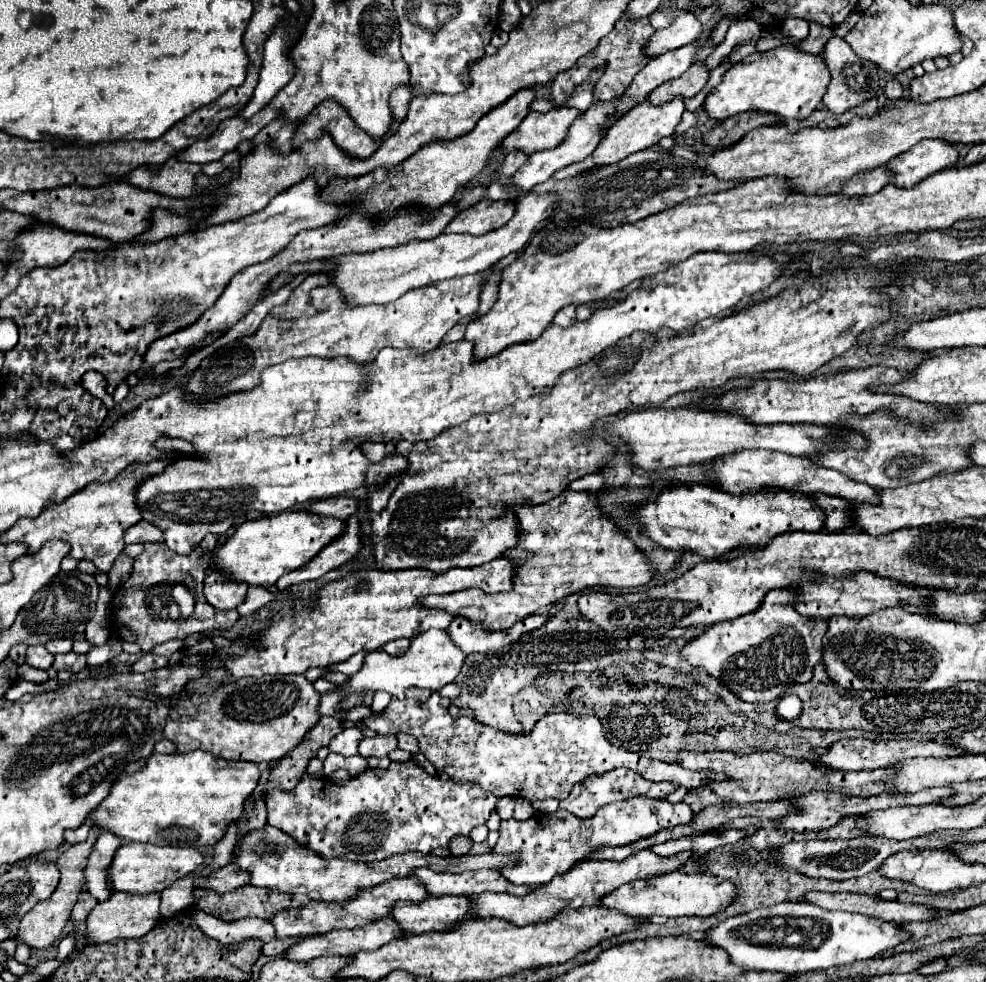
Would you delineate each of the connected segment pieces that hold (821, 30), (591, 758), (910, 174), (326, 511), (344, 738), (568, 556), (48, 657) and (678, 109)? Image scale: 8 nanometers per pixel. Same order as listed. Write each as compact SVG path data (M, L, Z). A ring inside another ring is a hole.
M810 23L810 35L802 43L798 43L798 49L806 51L806 53L820 53L824 43L830 37L832 37L832 29L830 27L820 27L818 23Z
M402 699L390 703L384 711L376 713L376 719L368 717L364 723L376 733L402 731L414 735L420 751L440 773L460 781L478 781L496 797L510 795L524 797L528 801L562 801L570 795L570 789L588 775L602 775L616 767L632 769L648 781L672 781L684 789L698 789L702 787L704 779L712 777L706 771L690 771L678 763L646 759L640 753L610 745L602 733L600 719L594 715L548 713L536 721L530 733L508 735L508 731L484 727L484 723L468 715L452 717L448 713L448 703L420 703L416 699ZM398 717L400 725L394 725Z
M924 139L910 151L894 157L886 167L894 171L892 183L896 187L910 189L926 177L954 167L958 163L958 157L960 155L952 143L944 139Z
M330 497L324 501L314 501L308 507L308 513L324 515L324 517L336 517L336 519L348 519L356 511L356 501L348 497Z
M350 727L350 729L342 729L328 745L328 749L332 753L340 753L344 757L356 755L358 753L358 743L362 741L362 733L358 727Z
M566 489L548 503L516 505L512 511L518 523L519 541L514 549L502 553L502 557L518 563L512 589L496 595L478 589L426 595L420 599L424 607L444 609L452 615L466 617L470 623L480 623L488 631L502 631L576 591L596 585L634 589L648 585L652 579L652 569L640 549L598 511L594 495Z
M34 645L34 647L28 647L28 653L26 653L26 663L36 667L36 669L50 669L54 661L54 655L48 653L42 645Z
M676 97L672 99L670 103L662 103L660 107L652 105L650 101L644 101L636 107L632 107L622 119L618 119L614 123L614 127L606 133L606 137L598 143L596 151L586 159L586 161L580 161L572 167L564 167L562 171L556 171L556 175L552 175L554 179L566 179L566 177L572 177L576 175L578 171L584 171L588 167L596 167L596 165L612 165L612 163L618 163L620 159L628 157L630 153L636 153L636 151L642 151L642 149L648 149L648 147L654 147L660 143L660 139L668 137L674 133L676 125L680 123L680 117L682 117L682 111L684 111L684 99Z

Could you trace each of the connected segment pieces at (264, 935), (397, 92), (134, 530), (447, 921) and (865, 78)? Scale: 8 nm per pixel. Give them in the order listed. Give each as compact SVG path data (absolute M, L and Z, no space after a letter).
M192 911L190 919L192 919L192 925L196 925L206 937L212 937L224 945L240 943L246 939L260 939L260 941L274 939L274 927L264 919L244 917L238 921L226 923L204 911Z
M400 85L392 91L392 99L388 101L392 105L392 119L398 123L406 117L406 111L408 111L408 99L412 97L412 91L410 91L410 85Z
M138 521L136 525L128 527L128 531L124 533L124 541L126 543L152 543L152 541L164 541L162 531L158 527L154 527L148 521Z
M444 895L428 897L424 903L394 903L390 917L400 923L400 931L404 931L404 935L420 935L448 929L450 925L466 919L466 913L470 913L468 897Z
M832 37L826 43L826 51L824 51L824 61L828 63L828 69L832 73L832 81L826 89L826 95L822 99L824 107L828 107L834 115L844 113L850 107L860 105L866 99L876 97L876 91L880 91L880 71L876 65L868 63L868 59L860 59L852 47L848 47L848 43L844 43L842 37Z

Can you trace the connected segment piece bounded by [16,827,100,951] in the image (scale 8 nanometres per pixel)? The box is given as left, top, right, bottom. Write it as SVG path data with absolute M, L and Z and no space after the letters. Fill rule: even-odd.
M92 827L92 829L90 829L90 835L88 835L88 839L86 839L84 843L72 845L68 851L64 851L64 853L58 857L56 865L58 865L58 869L60 869L60 873L62 873L60 883L58 883L58 887L56 887L56 891L54 891L54 895L52 895L50 899L46 899L44 903L38 903L28 915L24 915L24 919L22 919L22 923L20 923L20 931L18 931L18 935L16 935L16 941L18 941L18 943L24 943L24 945L28 945L28 947L34 949L34 951L44 951L44 949L52 947L52 945L58 941L58 937L62 935L62 931L64 931L64 927L66 927L66 923L68 923L68 919L70 919L72 907L74 907L74 903L76 903L76 897L78 897L78 893L80 893L82 887L84 887L82 869L84 869L84 865L86 865L86 859L88 859L88 855L90 855L90 849L92 849L94 841L98 839L98 833L100 833L100 829L98 829L98 827Z

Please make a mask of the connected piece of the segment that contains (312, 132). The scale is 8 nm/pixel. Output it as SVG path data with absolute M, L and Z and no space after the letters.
M326 99L324 105L320 103L314 109L314 113L308 115L304 127L298 129L292 145L300 147L304 141L318 139L322 129L332 133L332 137L340 149L344 149L350 155L360 157L360 159L370 157L380 147L380 139L372 139L372 135L362 131L354 123L354 119L346 113L346 109L332 99Z

